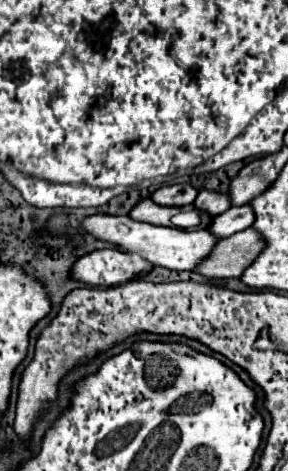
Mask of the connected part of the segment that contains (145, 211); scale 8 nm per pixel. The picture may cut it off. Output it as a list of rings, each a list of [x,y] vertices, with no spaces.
[[[144,199],[144,201],[138,201],[134,207],[132,207],[132,213],[128,213],[128,217],[132,217],[134,221],[144,221],[144,223],[150,223],[150,225],[172,225],[170,223],[170,217],[180,213],[184,209],[176,209],[176,207],[160,207],[156,205],[152,199]]]

